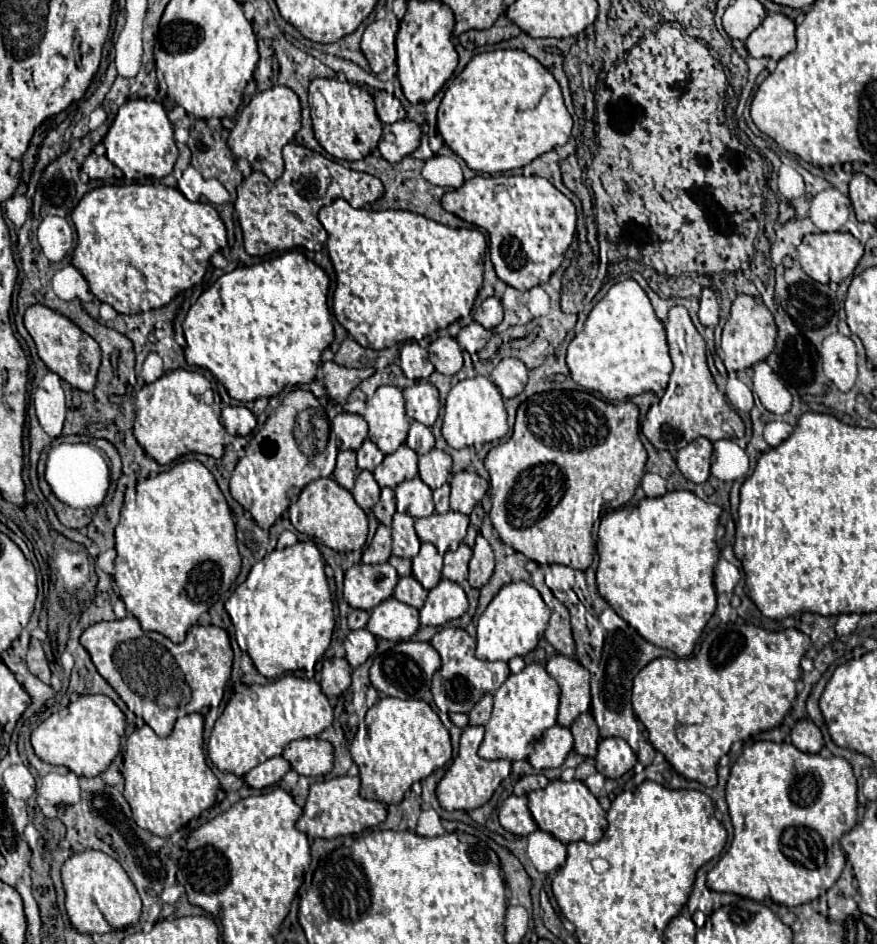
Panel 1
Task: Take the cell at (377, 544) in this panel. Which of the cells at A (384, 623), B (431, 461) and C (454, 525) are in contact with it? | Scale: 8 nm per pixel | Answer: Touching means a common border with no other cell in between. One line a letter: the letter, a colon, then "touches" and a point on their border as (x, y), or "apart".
A: apart
B: apart
C: apart

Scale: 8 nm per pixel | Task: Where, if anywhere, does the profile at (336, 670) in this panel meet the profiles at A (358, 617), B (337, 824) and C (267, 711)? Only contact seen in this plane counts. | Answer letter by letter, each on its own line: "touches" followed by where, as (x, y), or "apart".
A: apart
B: apart
C: touches (322, 689)

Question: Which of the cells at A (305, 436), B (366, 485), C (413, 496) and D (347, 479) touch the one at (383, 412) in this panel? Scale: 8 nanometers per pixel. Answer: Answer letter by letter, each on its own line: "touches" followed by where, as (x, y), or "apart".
A: apart
B: apart
C: apart
D: apart

